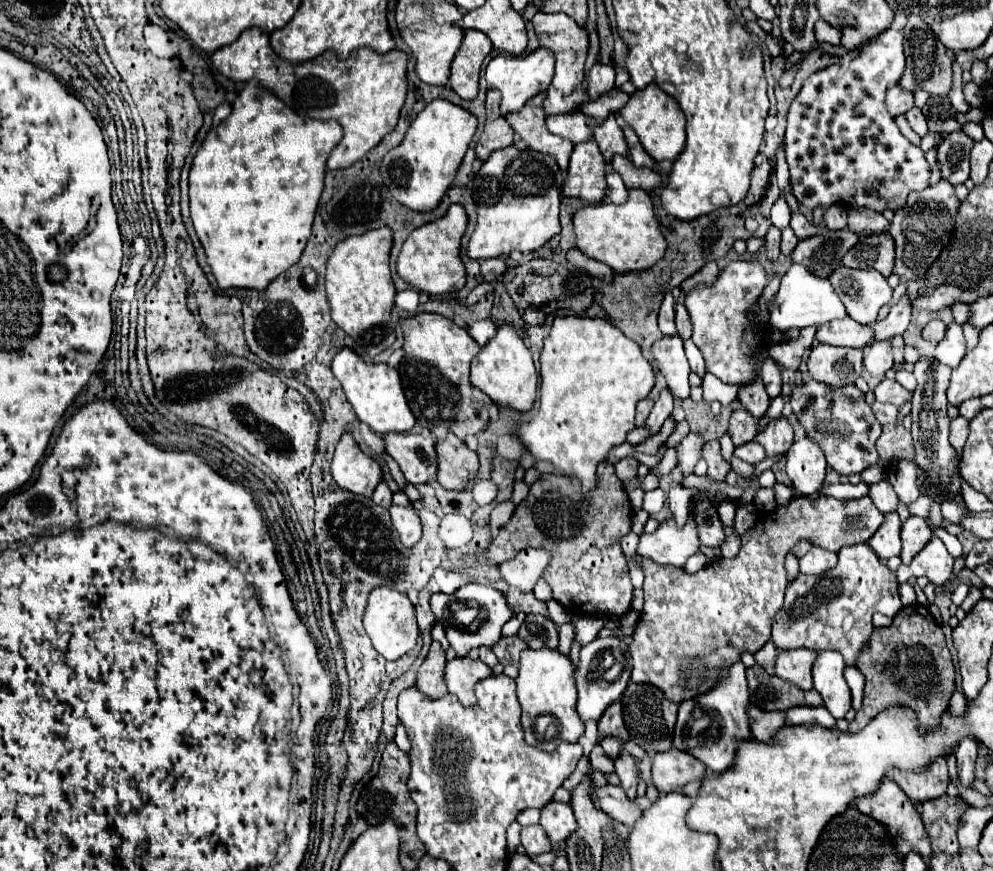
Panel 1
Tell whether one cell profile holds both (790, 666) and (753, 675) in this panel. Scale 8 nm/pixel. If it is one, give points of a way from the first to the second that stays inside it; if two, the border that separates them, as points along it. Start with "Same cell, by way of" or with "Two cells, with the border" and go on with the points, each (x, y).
Two cells, with the border (774, 676), (784, 679), (785, 681), (794, 683), (797, 687), (800, 687), (805, 691), (814, 688)

